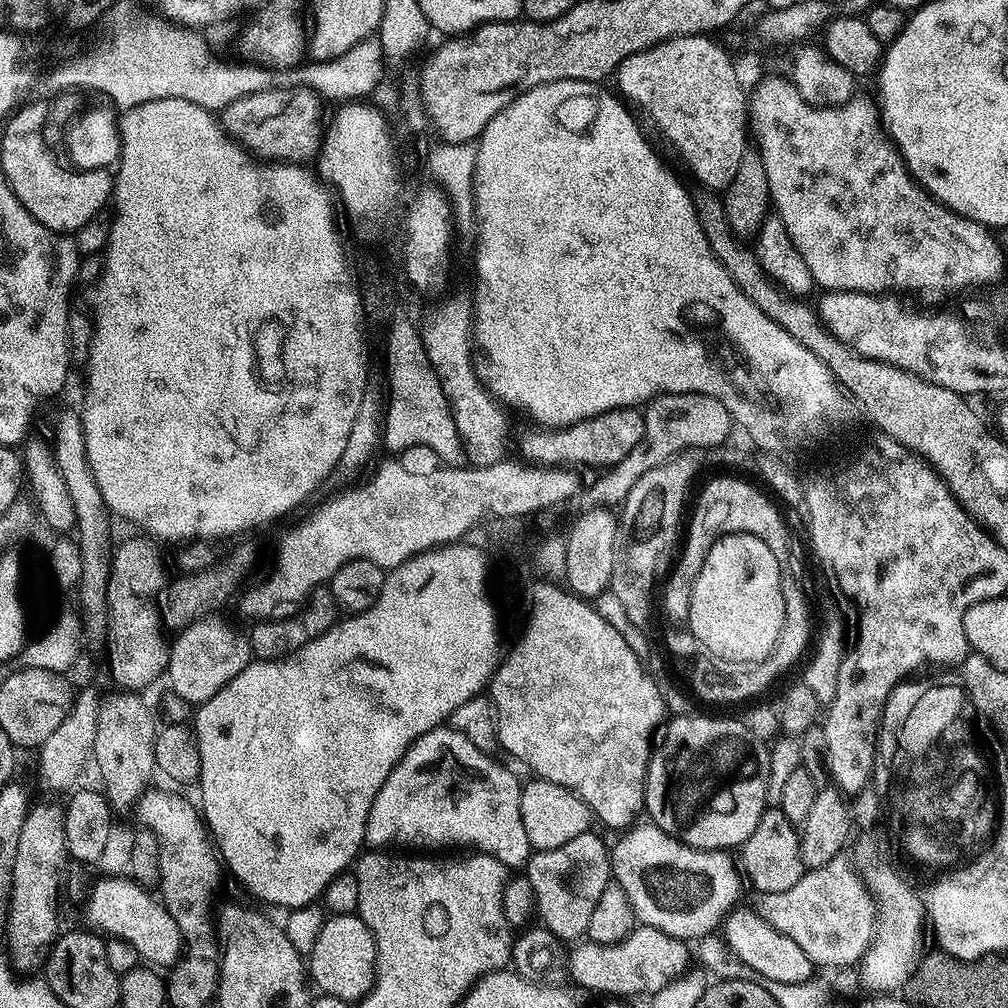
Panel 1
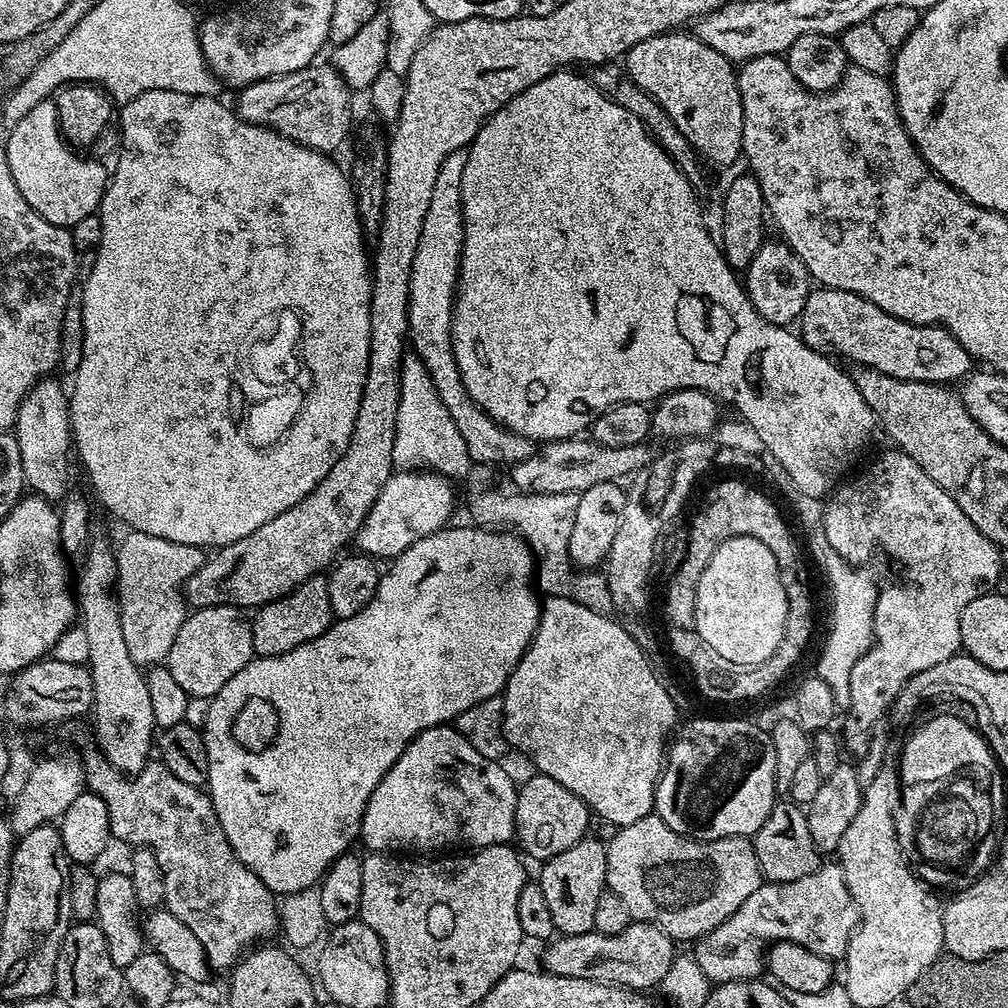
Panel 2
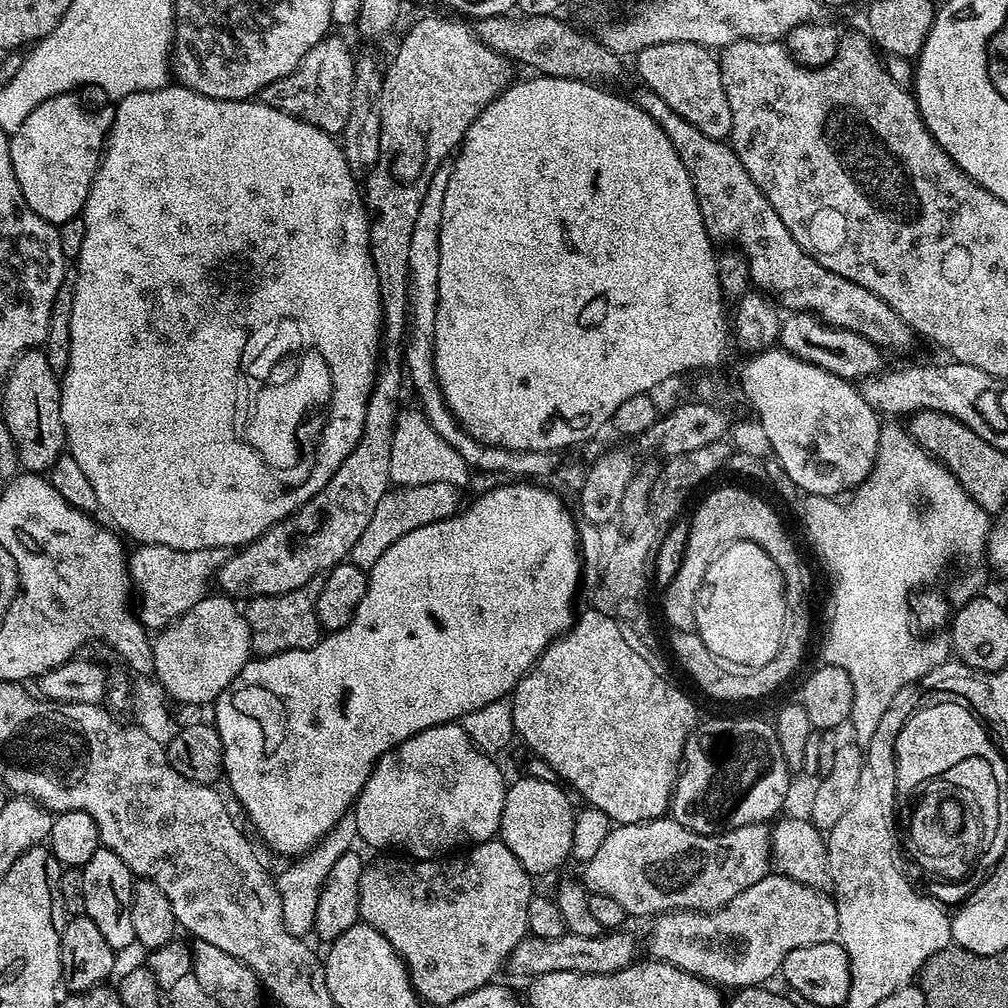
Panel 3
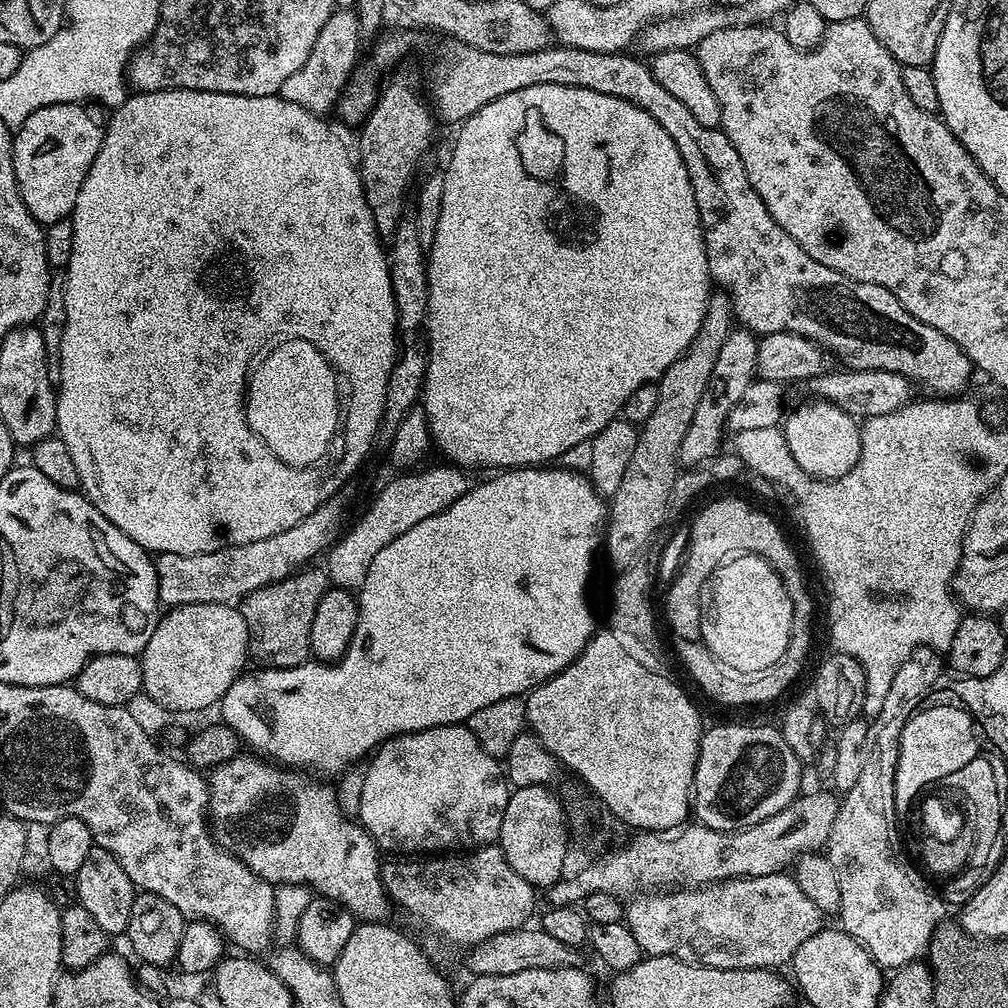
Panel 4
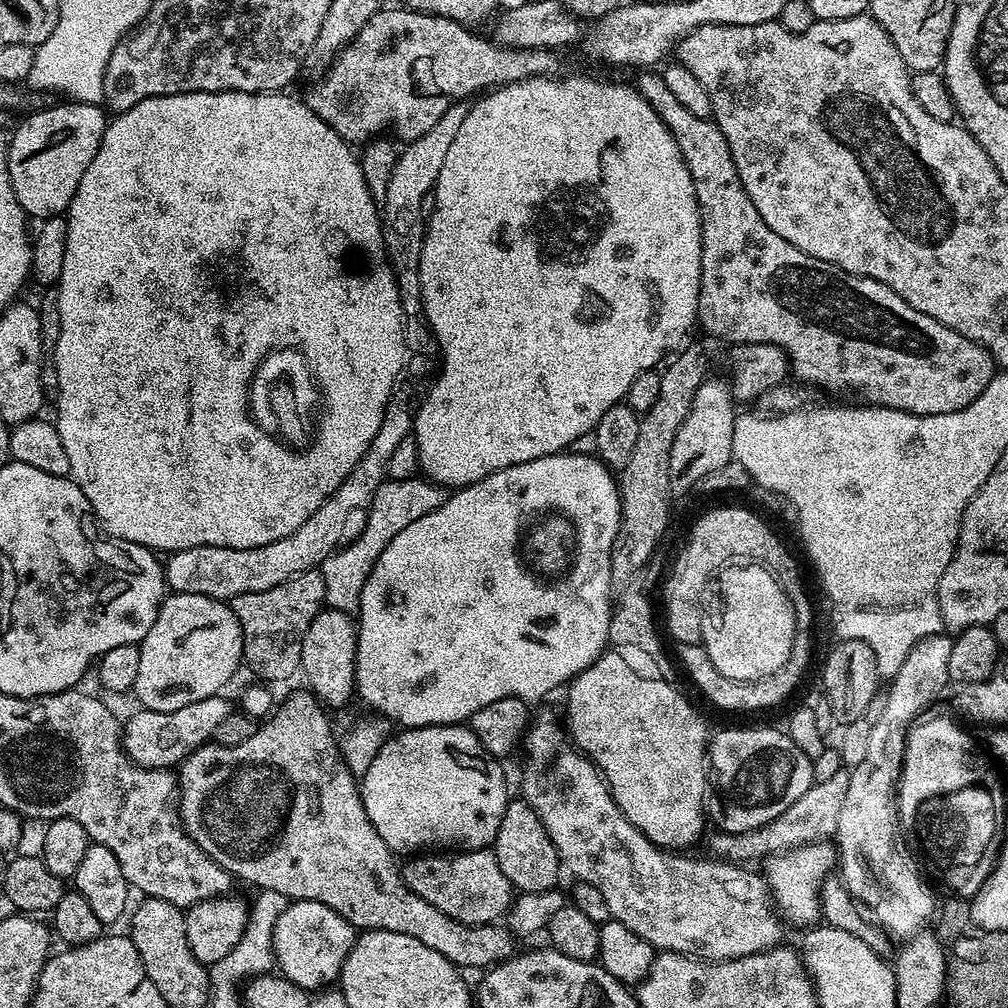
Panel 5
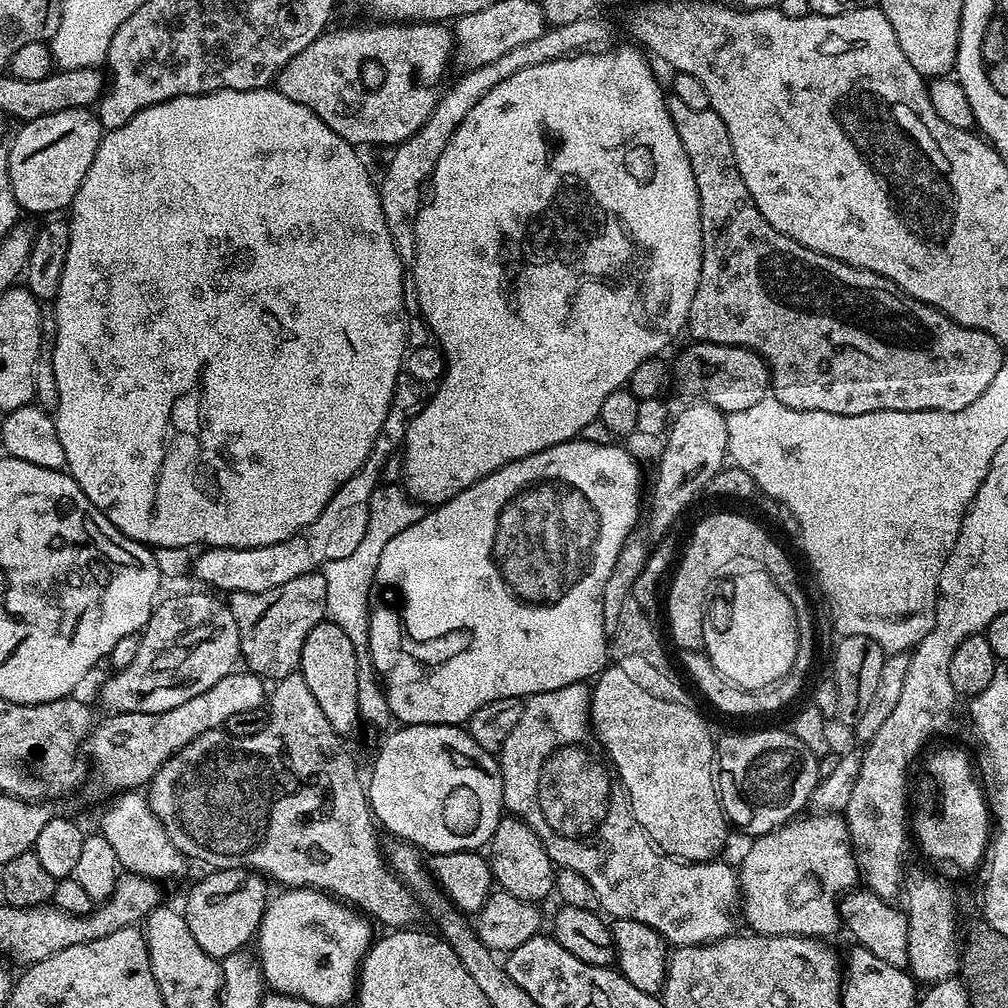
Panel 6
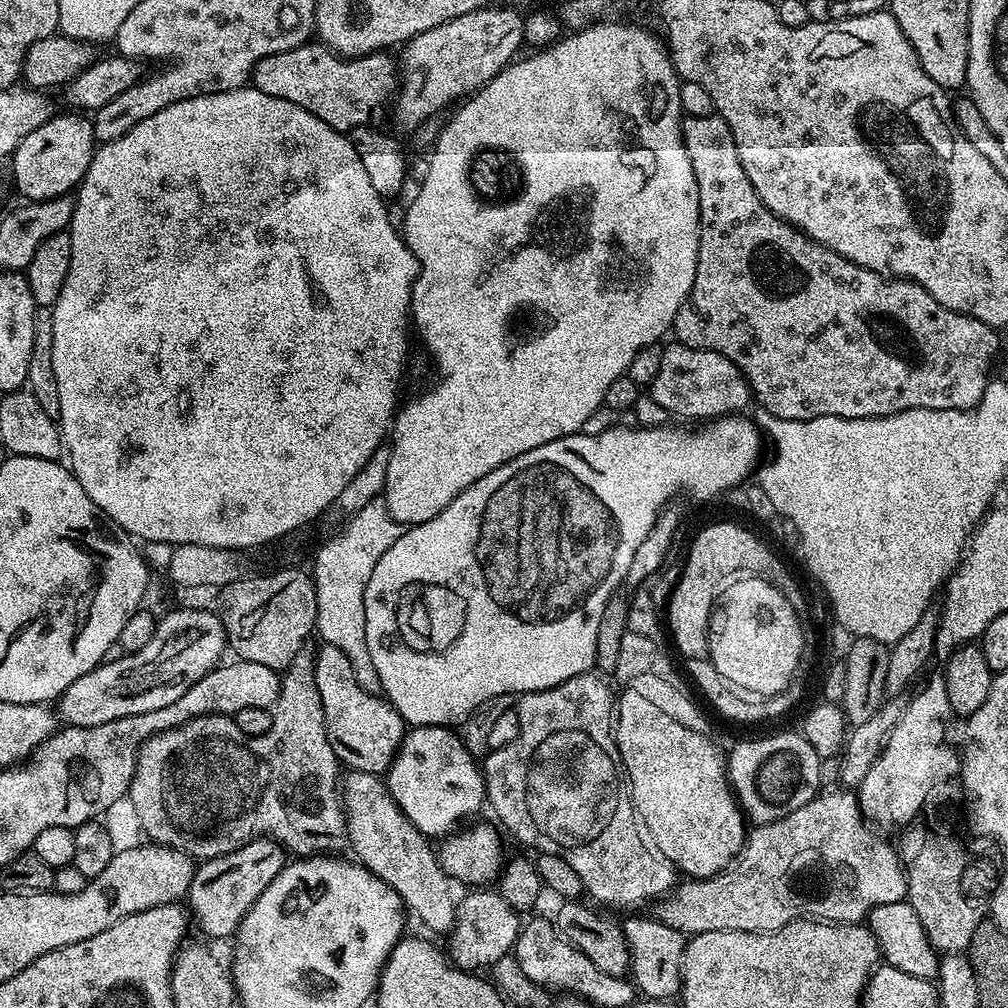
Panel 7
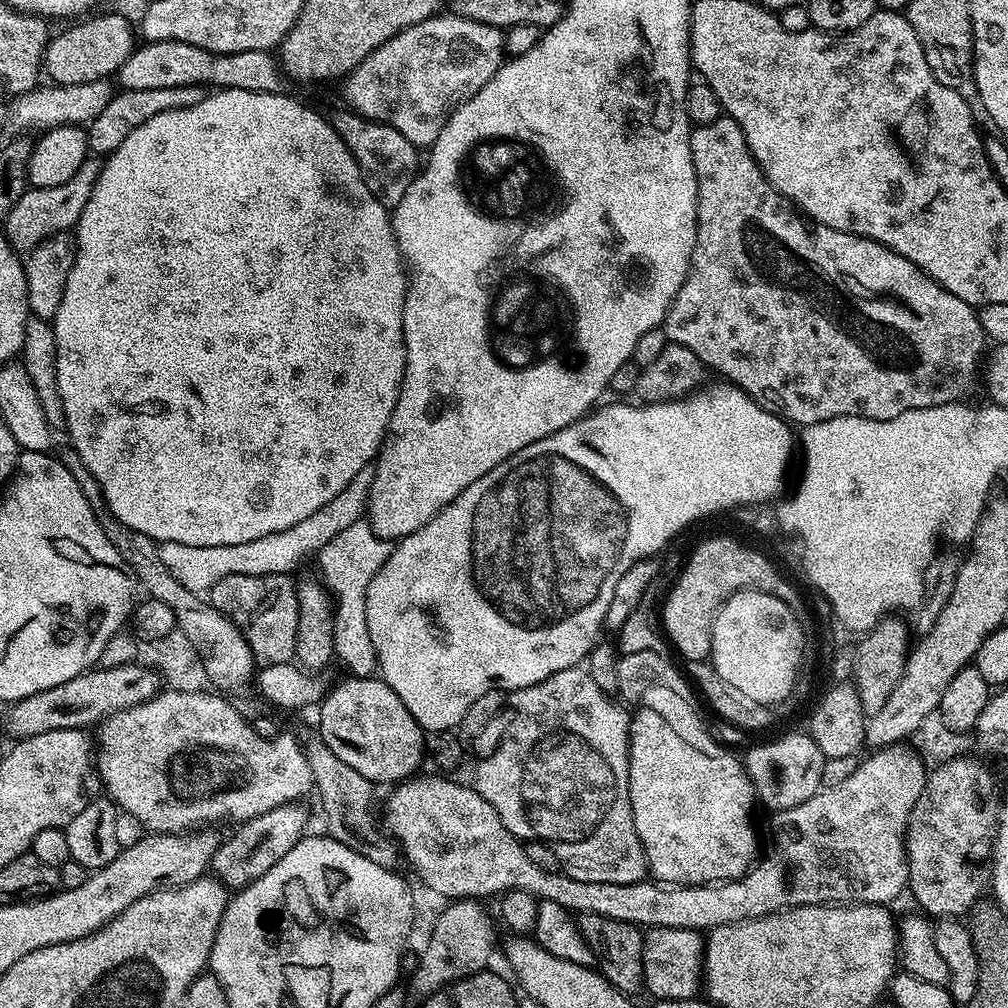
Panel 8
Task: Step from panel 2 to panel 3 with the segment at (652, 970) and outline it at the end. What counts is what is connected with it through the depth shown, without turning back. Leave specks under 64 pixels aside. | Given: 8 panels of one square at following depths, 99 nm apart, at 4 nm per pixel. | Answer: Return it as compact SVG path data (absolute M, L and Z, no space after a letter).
M608 930L594 938L565 934L562 938L538 938L527 935L508 956L507 971L516 976L531 978L551 972L578 972L580 974L610 974L629 968L637 959L636 944L628 930Z

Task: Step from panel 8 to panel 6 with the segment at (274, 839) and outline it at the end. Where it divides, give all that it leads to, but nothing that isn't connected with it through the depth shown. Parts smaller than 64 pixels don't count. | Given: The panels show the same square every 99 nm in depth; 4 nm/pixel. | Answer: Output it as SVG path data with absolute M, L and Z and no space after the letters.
M241 867L215 869L198 881L182 905L182 913L200 948L219 960L241 951L259 931L270 894L267 886L260 873Z

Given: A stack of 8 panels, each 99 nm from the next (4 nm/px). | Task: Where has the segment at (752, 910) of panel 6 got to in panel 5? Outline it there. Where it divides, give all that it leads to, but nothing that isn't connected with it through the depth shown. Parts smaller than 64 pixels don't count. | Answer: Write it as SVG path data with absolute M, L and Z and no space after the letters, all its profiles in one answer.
M824 840L803 844L788 852L778 852L763 861L762 875L768 883L770 899L777 913L789 925L797 924L800 930L804 930L821 919L820 887L833 875L837 864L838 853L835 847Z

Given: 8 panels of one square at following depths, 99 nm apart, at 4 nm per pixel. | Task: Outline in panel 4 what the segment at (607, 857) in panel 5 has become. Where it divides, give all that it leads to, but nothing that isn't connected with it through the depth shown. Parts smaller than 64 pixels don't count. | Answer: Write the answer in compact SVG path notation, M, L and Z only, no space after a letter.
M775 872L769 876L739 876L736 880L721 880L718 884L705 884L698 888L677 887L675 890L656 890L651 893L652 896L647 900L647 895L636 894L627 901L626 904L626 926L638 938L638 946L641 953L648 956L675 956L682 954L683 959L690 964L703 964L706 968L770 968L779 969L779 964L787 965L791 961L792 955L810 938L814 933L820 931L822 927L822 913L806 894L798 886L795 878L788 874Z

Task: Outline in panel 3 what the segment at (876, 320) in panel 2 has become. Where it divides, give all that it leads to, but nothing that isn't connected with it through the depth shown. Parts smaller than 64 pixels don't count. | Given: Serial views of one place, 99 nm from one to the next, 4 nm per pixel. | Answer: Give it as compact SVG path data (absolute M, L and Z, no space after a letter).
M793 312L785 315L780 322L778 344L794 358L810 362L843 380L859 382L865 380L867 376L875 376L885 367L885 353L877 344L870 342L862 334L831 328L819 316L813 316L810 312Z

